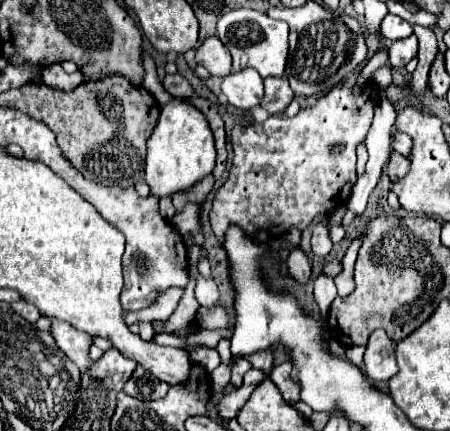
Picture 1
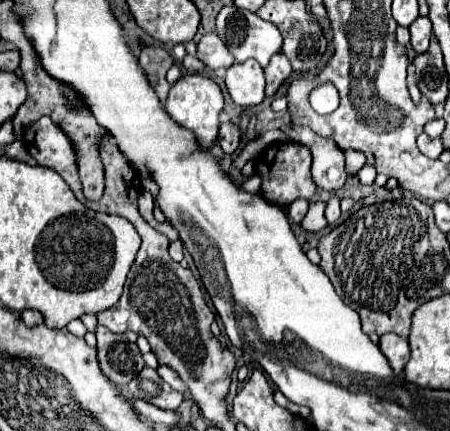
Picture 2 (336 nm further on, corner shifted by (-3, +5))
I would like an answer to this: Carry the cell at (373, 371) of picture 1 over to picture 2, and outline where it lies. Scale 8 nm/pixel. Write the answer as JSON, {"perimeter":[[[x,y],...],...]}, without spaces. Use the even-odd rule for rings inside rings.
{"perimeter":[[[382,334],[378,346],[380,346],[382,354],[388,358],[394,374],[402,374],[408,358],[410,358],[408,340],[398,336],[398,334]]]}

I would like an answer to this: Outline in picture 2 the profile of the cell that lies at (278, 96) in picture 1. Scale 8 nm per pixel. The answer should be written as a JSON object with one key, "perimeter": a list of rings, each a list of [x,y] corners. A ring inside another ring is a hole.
{"perimeter":[[[276,54],[276,58],[272,58],[272,62],[266,66],[264,72],[266,72],[266,96],[270,96],[270,98],[284,84],[284,80],[288,80],[294,74],[294,70],[284,54]]]}

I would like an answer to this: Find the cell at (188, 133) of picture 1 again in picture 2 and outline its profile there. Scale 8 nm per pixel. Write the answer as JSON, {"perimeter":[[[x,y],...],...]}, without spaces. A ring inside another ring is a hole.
{"perimeter":[[[190,74],[190,76],[182,76],[168,94],[168,100],[164,102],[164,110],[168,112],[168,116],[180,124],[182,128],[188,128],[190,132],[194,132],[196,136],[196,144],[204,150],[208,150],[210,146],[216,144],[218,138],[218,114],[222,112],[224,106],[224,98],[220,92],[220,86],[200,74]]]}

